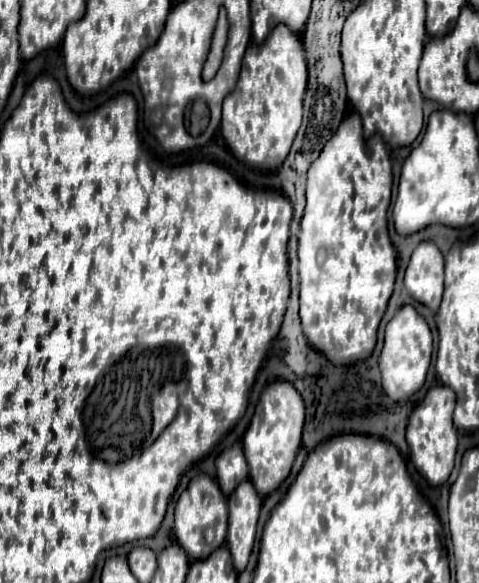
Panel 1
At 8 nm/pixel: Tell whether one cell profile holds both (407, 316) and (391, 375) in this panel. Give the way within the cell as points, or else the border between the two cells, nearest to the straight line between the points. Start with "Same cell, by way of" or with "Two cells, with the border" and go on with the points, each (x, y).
Same cell, by way of (390, 370)

